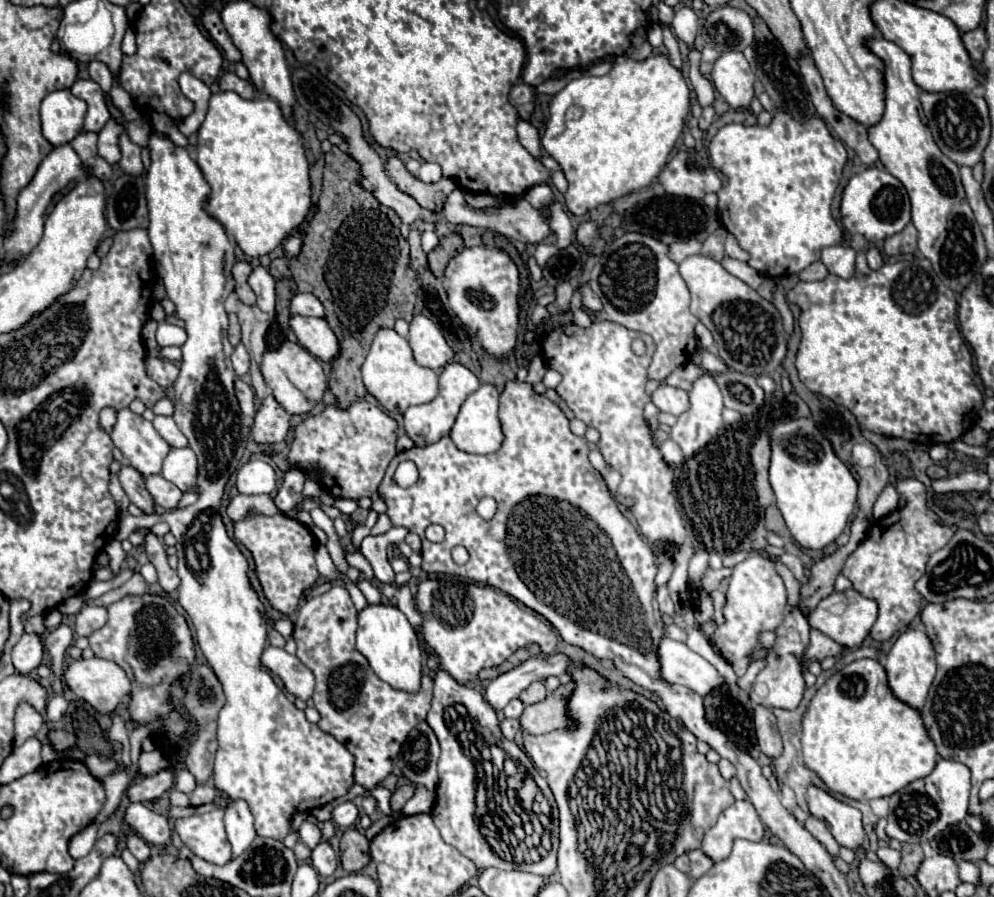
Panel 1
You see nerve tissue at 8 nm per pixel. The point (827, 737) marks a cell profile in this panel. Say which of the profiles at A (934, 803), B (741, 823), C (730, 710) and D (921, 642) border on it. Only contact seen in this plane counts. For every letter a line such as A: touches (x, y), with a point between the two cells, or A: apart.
A: touches (914, 780)
B: apart
C: apart
D: touches (893, 692)

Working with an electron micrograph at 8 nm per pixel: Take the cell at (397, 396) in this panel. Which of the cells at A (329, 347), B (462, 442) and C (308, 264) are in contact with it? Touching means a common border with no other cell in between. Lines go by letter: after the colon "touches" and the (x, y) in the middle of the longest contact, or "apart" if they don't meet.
A: apart
B: apart
C: touches (366, 357)

